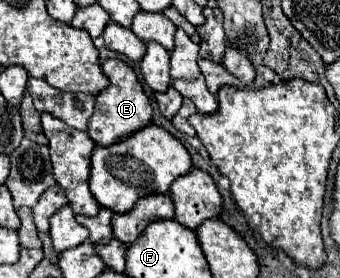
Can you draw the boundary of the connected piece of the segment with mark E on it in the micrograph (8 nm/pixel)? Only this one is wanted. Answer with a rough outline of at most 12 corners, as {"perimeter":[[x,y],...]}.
{"perimeter":[[123,60],[101,68],[87,134],[109,146],[151,122],[153,108]]}

